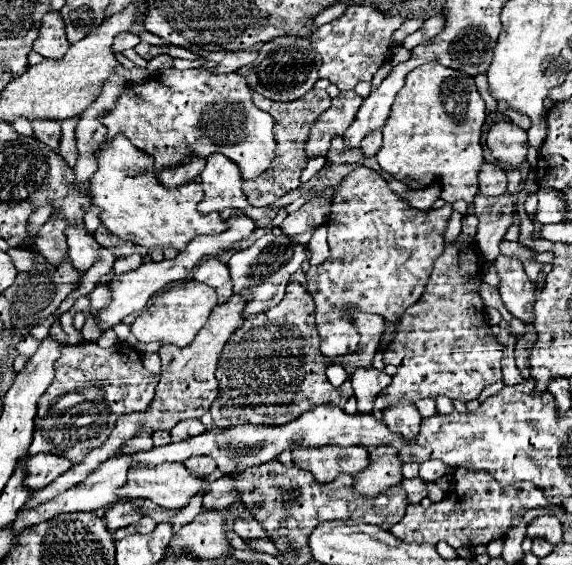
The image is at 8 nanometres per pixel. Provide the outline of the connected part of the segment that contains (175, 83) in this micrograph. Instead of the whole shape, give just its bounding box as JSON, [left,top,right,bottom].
[101,68,277,180]

